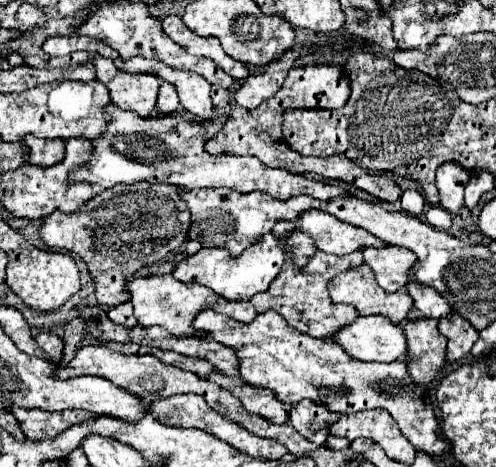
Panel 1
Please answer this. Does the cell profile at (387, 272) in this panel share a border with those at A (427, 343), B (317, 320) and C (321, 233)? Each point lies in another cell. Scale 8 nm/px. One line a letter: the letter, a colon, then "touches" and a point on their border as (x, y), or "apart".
A: apart
B: touches (362, 255)
C: touches (373, 247)

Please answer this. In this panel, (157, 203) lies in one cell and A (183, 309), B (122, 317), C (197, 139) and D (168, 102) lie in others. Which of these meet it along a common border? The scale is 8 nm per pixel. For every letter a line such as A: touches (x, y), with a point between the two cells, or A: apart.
A: touches (127, 283)
B: touches (118, 304)
C: touches (146, 181)
D: apart

